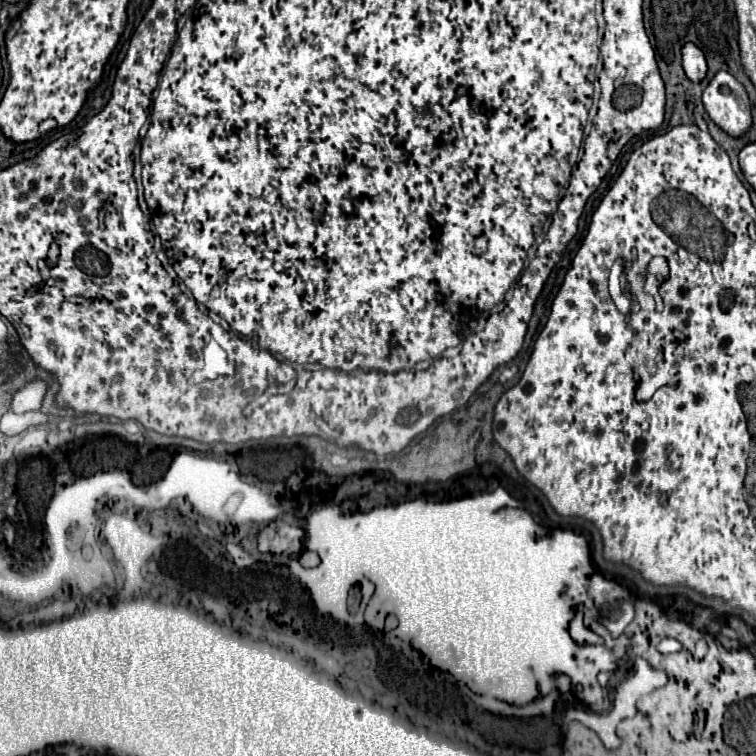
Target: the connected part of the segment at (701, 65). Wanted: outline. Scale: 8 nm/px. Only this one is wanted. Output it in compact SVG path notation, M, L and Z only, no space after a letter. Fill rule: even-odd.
M686 42L682 46L682 64L684 64L684 72L692 82L700 82L706 76L706 60L704 60L704 52L696 46Z

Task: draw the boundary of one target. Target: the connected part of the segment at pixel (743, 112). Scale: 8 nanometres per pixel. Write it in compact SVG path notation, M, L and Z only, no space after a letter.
M716 72L702 92L708 116L730 136L744 134L752 124L748 94L728 72Z

